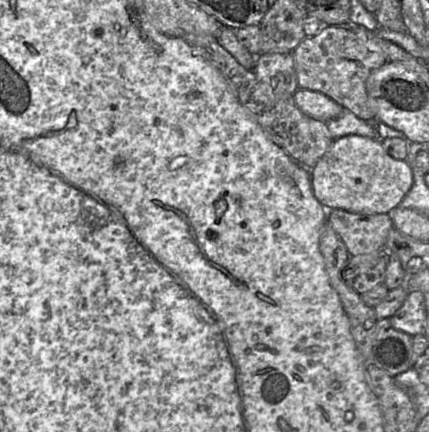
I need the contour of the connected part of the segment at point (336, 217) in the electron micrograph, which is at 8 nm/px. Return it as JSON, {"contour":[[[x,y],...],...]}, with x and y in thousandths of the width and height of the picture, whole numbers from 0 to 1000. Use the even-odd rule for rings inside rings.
{"contour":[[[797,484],[762,486],[762,512],[809,572],[818,593],[897,579],[914,532],[909,498],[846,498]]]}

